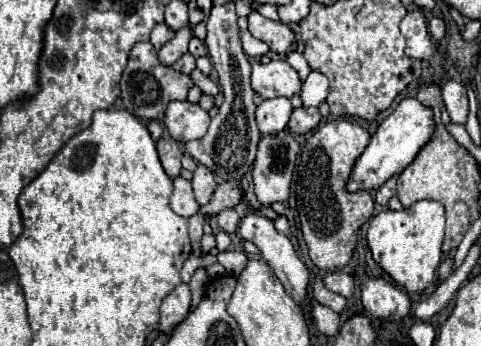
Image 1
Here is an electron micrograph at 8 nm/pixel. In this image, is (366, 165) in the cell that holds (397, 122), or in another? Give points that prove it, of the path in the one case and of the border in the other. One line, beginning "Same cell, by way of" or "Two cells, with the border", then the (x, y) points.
Same cell, by way of (382, 140), (371, 160)

